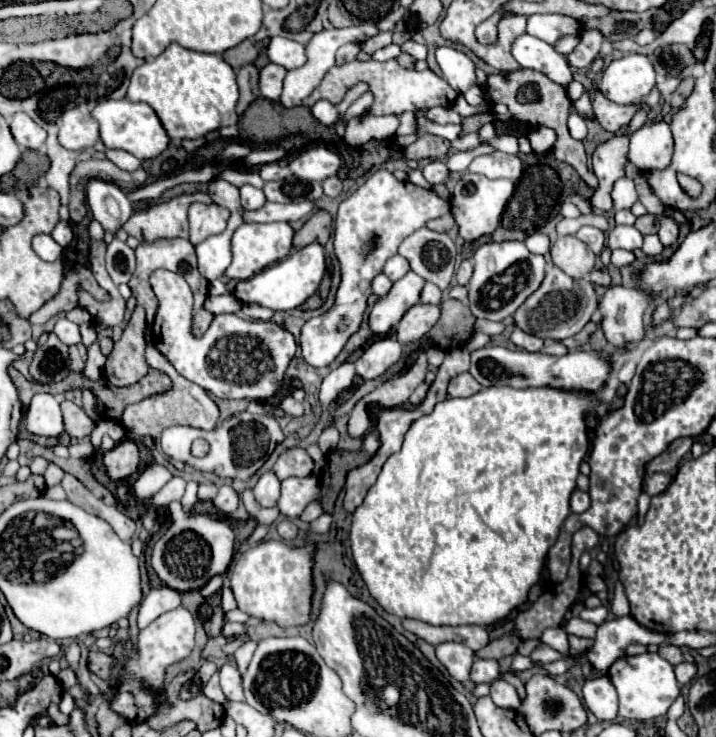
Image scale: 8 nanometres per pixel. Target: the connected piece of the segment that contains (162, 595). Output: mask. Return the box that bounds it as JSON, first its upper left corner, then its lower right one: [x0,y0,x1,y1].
[138,587,182,629]

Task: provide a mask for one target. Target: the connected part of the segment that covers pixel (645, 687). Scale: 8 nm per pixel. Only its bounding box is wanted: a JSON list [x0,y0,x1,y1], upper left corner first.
[608,651,680,721]

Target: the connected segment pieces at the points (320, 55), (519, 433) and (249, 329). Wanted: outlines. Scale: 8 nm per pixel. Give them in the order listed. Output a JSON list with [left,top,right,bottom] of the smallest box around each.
[[280,25,378,109],[350,387,590,625],[150,269,298,401]]

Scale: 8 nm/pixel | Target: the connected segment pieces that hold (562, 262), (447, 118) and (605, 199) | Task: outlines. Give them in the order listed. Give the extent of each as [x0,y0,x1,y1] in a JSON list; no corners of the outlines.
[[550,237,596,277],[416,107,460,125],[588,135,630,211]]

